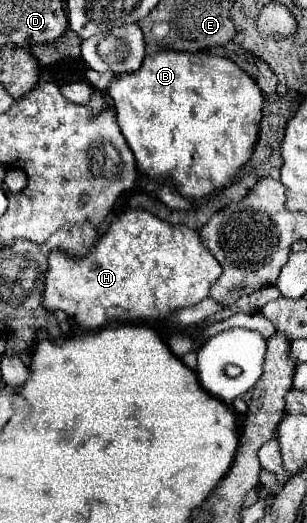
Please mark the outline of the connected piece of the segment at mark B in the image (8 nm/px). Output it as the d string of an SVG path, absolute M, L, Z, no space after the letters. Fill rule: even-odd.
M157 52L145 56L137 72L115 76L107 94L113 100L117 124L135 154L139 172L149 178L171 180L177 192L187 198L203 198L225 186L253 154L259 134L263 94L259 86L229 58L203 52Z

